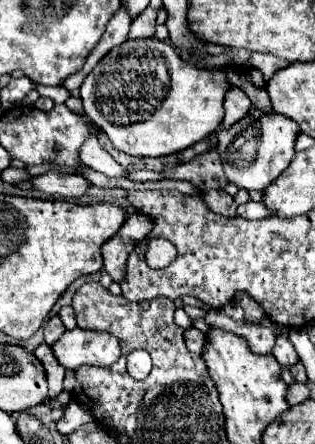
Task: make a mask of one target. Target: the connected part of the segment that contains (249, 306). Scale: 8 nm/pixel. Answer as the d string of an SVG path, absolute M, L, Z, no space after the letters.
M241 294L235 302L244 309L245 319L249 322L260 321L266 316L263 308L248 294Z

